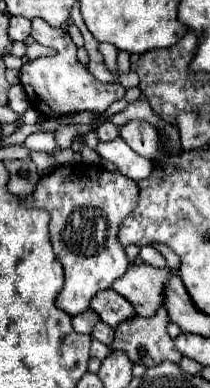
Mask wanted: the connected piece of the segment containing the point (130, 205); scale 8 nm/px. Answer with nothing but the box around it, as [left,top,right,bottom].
[24,163,138,317]

